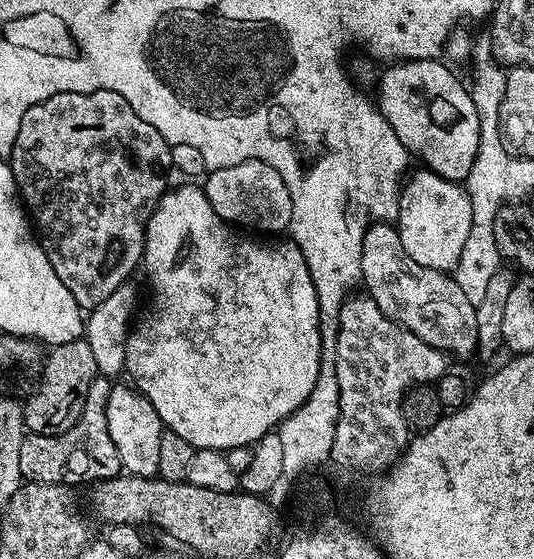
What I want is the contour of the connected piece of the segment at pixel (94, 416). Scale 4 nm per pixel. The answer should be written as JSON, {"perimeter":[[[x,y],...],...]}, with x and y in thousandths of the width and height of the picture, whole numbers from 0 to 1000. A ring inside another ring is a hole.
{"perimeter":[[[184,669],[163,701],[155,741],[133,769],[116,780],[56,778],[41,785],[36,798],[36,841],[49,860],[66,866],[172,868],[176,862],[206,859],[228,850],[223,809],[200,766],[200,716],[213,682]]]}

